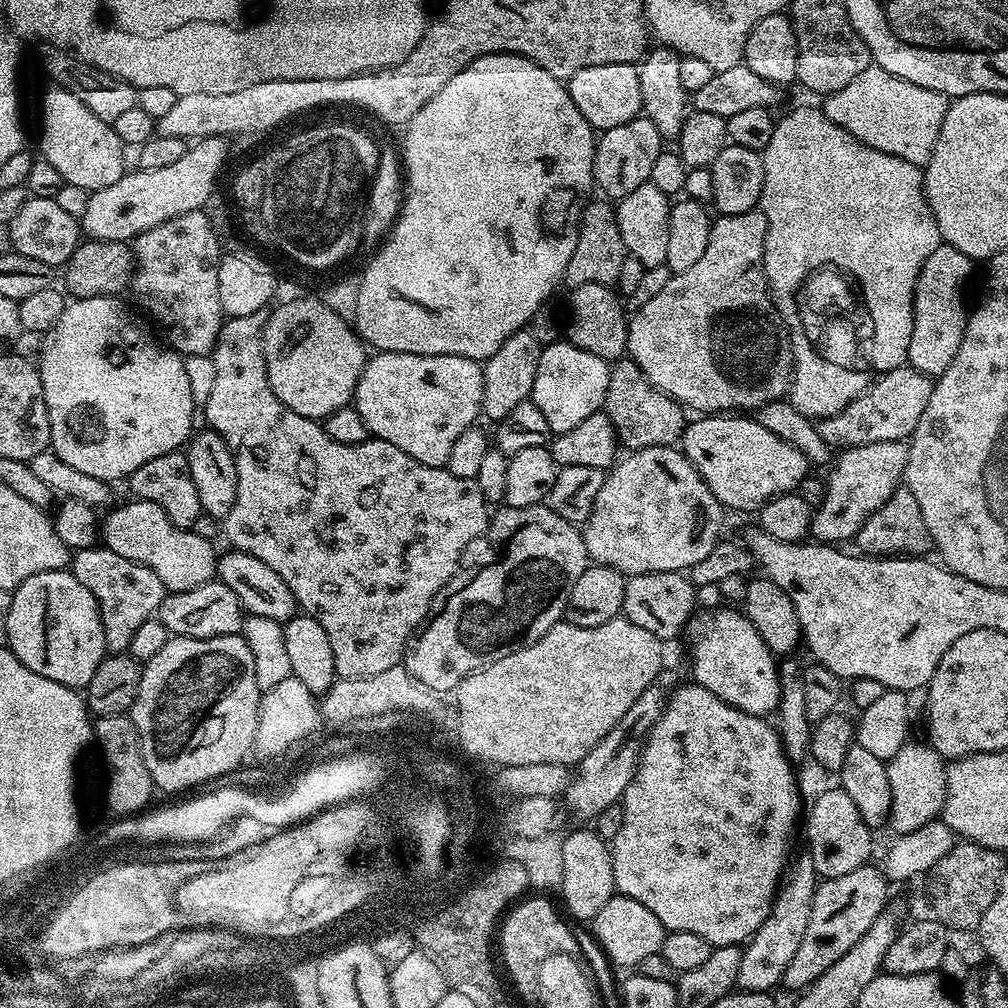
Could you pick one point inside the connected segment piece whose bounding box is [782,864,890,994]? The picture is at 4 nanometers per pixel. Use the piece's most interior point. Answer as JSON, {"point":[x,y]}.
{"point":[843,908]}

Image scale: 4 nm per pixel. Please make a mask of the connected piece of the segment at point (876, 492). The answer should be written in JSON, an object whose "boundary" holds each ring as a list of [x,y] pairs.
{"boundary":[[[903,440],[890,442],[874,442],[857,448],[845,448],[835,457],[834,463],[827,469],[826,483],[824,486],[824,501],[812,513],[811,535],[819,543],[833,546],[843,545],[843,540],[855,541],[858,530],[894,494],[896,488],[901,487],[904,478],[904,467],[908,461],[908,445]]]}

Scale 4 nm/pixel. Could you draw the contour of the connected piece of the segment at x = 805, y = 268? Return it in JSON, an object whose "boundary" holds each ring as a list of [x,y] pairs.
{"boundary":[[[819,107],[796,108],[777,119],[770,146],[762,153],[764,157],[764,185],[758,205],[764,213],[768,229],[764,243],[764,276],[768,280],[768,291],[772,293],[772,303],[784,320],[788,329],[788,338],[792,342],[792,382],[790,402],[803,416],[823,418],[837,416],[847,404],[854,402],[868,389],[868,385],[878,376],[901,367],[908,359],[910,334],[912,333],[912,313],[914,311],[914,293],[916,281],[924,269],[926,258],[938,250],[942,243],[938,222],[924,197],[924,173],[921,165],[911,164],[902,158],[894,158],[885,152],[874,150],[860,144],[842,126],[830,122]]]}

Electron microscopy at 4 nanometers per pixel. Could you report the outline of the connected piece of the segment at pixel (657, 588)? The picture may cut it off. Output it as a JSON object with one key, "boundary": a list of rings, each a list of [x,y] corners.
{"boundary":[[[651,572],[627,577],[623,619],[650,630],[660,641],[669,642],[687,629],[696,608],[698,588],[684,572]]]}

